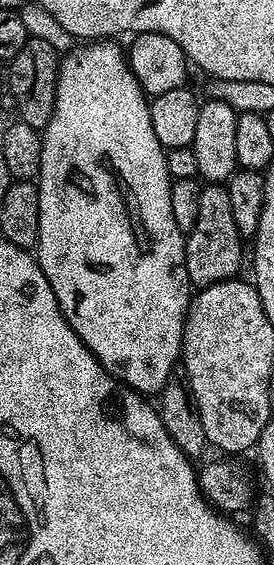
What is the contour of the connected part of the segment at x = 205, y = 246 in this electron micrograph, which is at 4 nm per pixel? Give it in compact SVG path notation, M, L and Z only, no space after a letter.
M207 183L201 188L201 207L197 210L197 223L185 237L185 267L192 286L202 287L230 281L243 265L244 237L233 223L233 210L229 208L229 191L222 184Z

